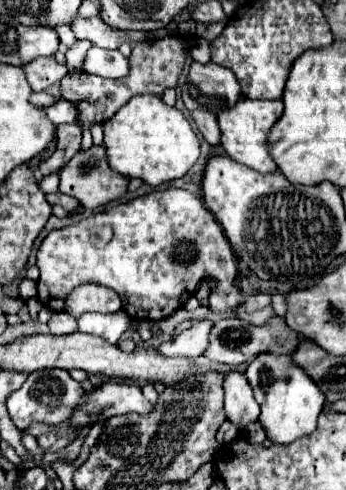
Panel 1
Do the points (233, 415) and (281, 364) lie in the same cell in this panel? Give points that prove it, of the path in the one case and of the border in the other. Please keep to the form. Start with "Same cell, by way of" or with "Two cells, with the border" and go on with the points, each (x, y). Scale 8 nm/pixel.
Two cells, with the border (244, 373), (249, 380), (249, 385), (252, 387), (255, 401), (257, 401), (260, 407), (258, 421)

